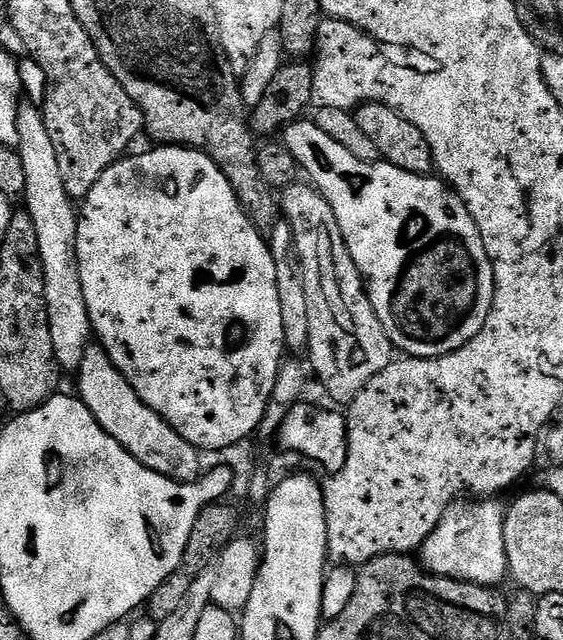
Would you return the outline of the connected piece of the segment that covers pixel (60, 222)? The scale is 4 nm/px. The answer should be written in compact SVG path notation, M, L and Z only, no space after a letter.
M19 107L16 118L16 134L18 144L16 151L24 166L24 182L26 192L56 192L58 196L25 197L24 210L32 218L32 226L36 226L36 242L40 246L40 262L44 270L44 298L48 314L48 330L52 334L52 350L56 354L56 362L63 373L77 373L80 362L87 348L92 344L92 329L88 306L84 302L84 286L80 282L78 269L78 218L75 201L64 193L64 180L60 178L60 158L56 158L56 150L52 146L52 138L48 138L48 126L44 126L44 118L37 107Z

